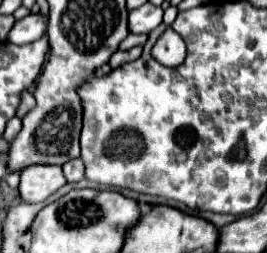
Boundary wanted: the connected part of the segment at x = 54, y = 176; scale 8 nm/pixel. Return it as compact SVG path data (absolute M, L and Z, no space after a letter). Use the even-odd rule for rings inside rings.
M26 166L20 174L20 198L24 202L44 202L50 194L66 184L60 166Z

